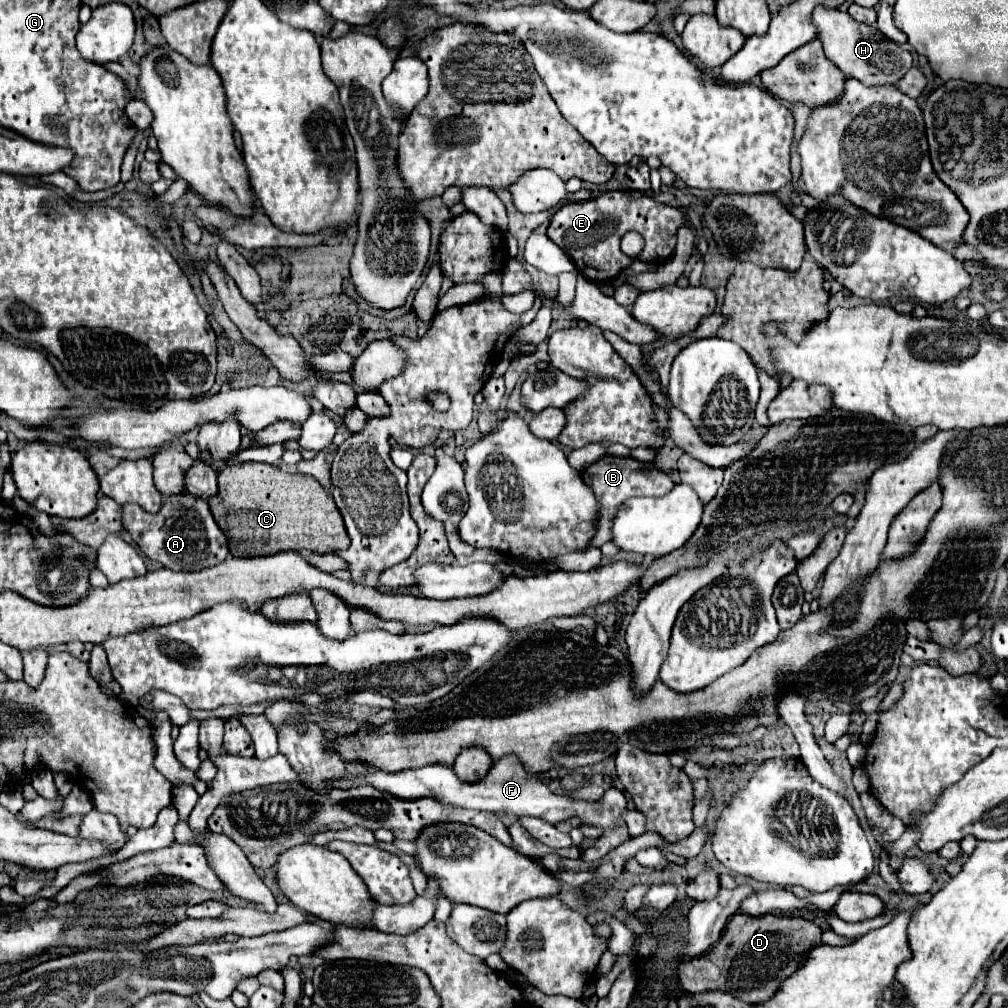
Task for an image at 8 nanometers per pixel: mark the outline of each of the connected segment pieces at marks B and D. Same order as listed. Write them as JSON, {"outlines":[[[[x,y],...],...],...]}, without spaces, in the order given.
{"outlines":[[[[604,455],[602,459],[588,465],[580,475],[586,481],[586,485],[594,491],[596,499],[600,501],[600,513],[598,513],[598,519],[594,523],[596,535],[590,539],[590,545],[594,545],[594,547],[600,547],[606,541],[610,541],[608,521],[612,519],[612,513],[616,513],[616,505],[622,505],[628,497],[662,497],[676,487],[670,473],[664,473],[654,461],[642,463],[642,461],[632,459],[632,457]]],[[[736,913],[730,917],[716,945],[708,949],[706,957],[694,957],[692,961],[680,963],[680,987],[690,993],[704,993],[712,991],[714,981],[716,989],[732,993],[746,1003],[762,1003],[774,997],[784,979],[804,965],[814,945],[822,945],[822,929],[814,921],[802,917],[752,917]]]]}

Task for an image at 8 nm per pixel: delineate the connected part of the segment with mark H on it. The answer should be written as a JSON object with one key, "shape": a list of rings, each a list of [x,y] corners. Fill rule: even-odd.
{"shape":[[[818,5],[812,11],[812,23],[818,29],[818,39],[824,45],[826,57],[842,69],[846,77],[856,77],[866,85],[896,85],[896,81],[912,67],[910,51],[884,37],[876,27],[854,21],[846,11]]]}

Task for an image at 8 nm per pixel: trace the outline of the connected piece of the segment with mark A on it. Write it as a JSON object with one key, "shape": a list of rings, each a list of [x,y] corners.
{"shape":[[[188,491],[164,495],[158,513],[146,513],[140,505],[126,503],[122,505],[122,523],[144,555],[172,571],[200,571],[218,565],[228,555],[226,535],[218,529],[208,503]]]}

